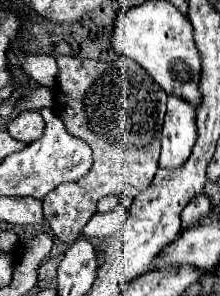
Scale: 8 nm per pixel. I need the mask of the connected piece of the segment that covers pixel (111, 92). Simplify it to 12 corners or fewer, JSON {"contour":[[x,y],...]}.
{"contour":[[58,56],[54,112],[96,166],[42,200],[72,244],[158,168],[166,92],[132,60]]}

